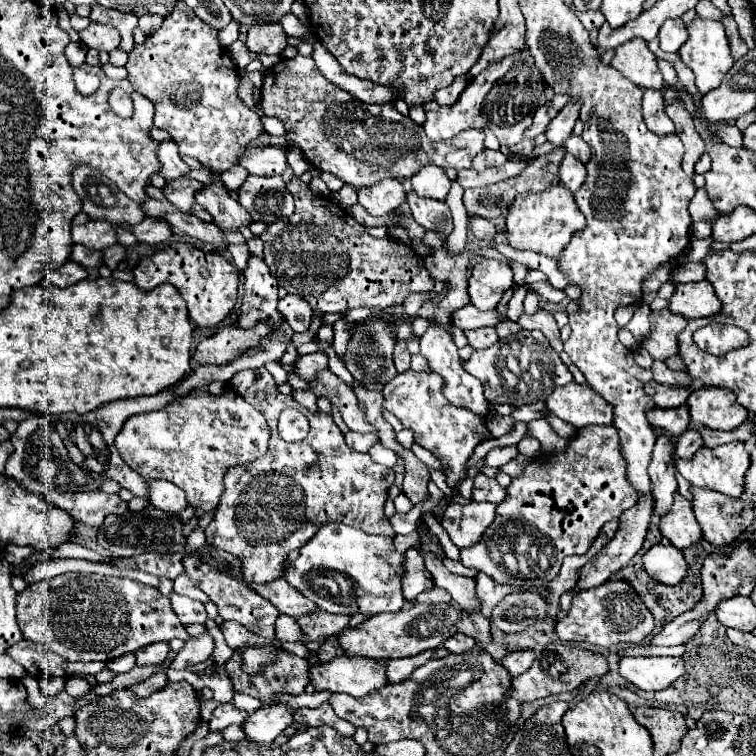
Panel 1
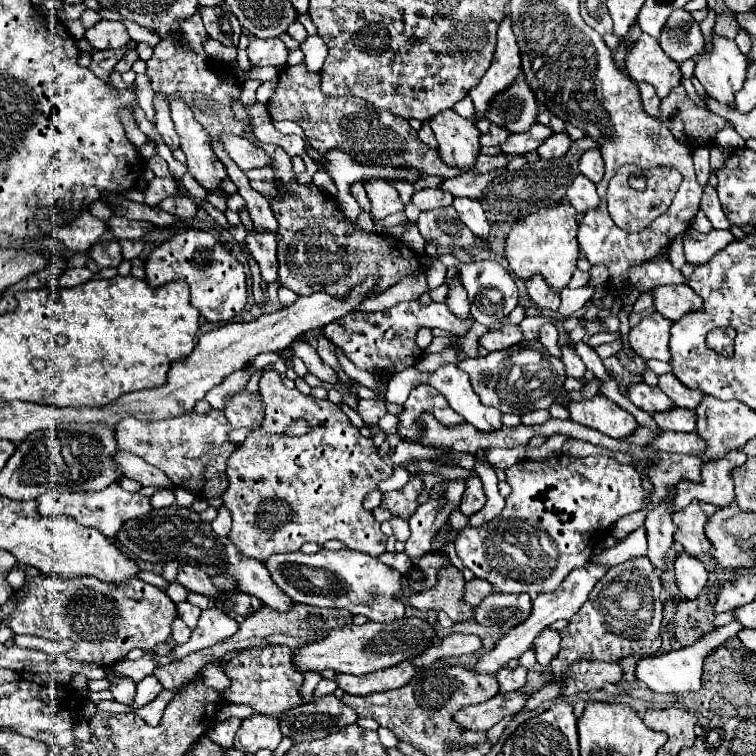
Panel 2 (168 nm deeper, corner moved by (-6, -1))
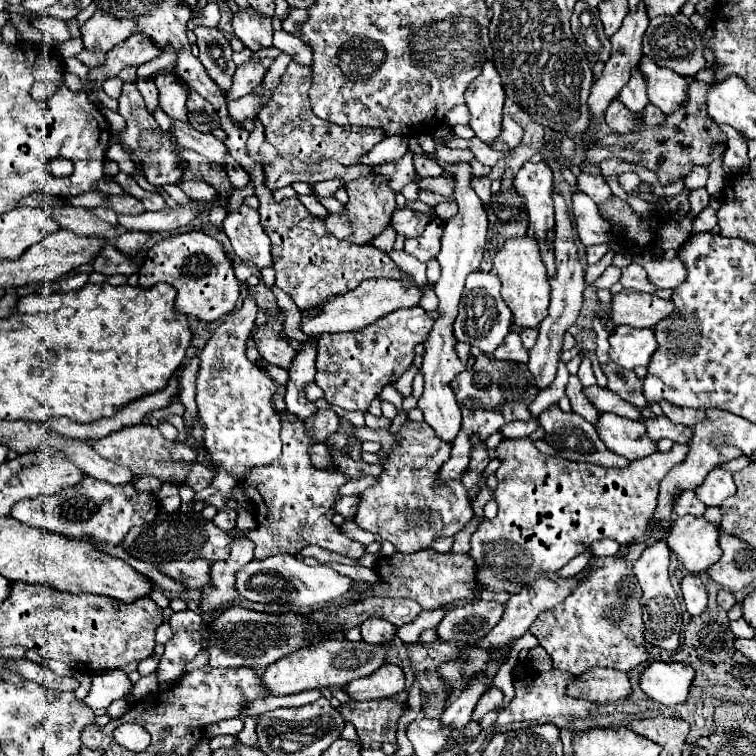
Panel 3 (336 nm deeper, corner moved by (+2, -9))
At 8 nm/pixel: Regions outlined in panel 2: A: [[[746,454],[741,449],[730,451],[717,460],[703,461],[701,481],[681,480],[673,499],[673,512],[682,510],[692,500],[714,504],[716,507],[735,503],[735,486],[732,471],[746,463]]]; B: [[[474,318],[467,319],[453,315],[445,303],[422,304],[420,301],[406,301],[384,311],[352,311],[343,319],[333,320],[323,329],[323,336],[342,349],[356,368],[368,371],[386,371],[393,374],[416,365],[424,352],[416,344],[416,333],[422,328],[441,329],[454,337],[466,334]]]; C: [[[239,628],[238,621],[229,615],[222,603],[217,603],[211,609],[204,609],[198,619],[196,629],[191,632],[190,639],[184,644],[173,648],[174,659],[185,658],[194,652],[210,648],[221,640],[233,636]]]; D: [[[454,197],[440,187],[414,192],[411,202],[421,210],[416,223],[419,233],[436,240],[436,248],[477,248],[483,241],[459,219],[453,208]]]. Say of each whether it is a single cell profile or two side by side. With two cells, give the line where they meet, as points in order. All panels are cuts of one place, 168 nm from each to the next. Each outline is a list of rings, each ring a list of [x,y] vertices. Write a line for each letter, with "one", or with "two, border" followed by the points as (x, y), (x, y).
A: one
B: one
C: one
D: two, border (452, 205), (438, 206), (430, 210), (421, 211)

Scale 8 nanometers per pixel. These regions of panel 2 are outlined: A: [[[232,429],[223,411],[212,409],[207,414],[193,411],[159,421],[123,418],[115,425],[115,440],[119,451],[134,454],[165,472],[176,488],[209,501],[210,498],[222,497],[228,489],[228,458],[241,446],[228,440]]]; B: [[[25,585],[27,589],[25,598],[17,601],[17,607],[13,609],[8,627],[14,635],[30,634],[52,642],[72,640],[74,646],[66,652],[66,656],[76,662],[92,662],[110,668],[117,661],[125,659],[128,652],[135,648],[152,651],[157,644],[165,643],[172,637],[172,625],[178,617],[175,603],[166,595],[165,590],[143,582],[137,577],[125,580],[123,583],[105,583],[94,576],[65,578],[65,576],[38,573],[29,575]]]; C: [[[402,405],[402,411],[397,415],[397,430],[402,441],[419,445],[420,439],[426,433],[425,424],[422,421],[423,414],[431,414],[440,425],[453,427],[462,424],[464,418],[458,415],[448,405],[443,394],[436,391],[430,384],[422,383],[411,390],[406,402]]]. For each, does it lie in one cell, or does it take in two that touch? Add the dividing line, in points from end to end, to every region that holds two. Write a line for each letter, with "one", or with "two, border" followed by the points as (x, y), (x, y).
A: one
B: one
C: one

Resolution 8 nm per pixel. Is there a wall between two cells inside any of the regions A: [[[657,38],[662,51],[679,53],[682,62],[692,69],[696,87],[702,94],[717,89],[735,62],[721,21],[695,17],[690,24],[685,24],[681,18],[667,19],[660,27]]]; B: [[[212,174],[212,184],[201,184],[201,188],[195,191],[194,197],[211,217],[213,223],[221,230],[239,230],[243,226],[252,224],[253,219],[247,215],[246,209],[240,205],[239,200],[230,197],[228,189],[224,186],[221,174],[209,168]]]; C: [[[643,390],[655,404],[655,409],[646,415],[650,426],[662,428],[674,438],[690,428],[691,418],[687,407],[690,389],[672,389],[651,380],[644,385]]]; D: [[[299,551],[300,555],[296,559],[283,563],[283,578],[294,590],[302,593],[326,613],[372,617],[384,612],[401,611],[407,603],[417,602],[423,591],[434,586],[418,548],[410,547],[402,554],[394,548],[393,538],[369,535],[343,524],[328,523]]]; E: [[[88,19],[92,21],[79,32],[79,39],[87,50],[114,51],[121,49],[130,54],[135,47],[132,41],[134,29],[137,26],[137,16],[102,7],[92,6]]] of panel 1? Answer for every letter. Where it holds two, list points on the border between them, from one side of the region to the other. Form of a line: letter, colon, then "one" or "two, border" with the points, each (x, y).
A: two, border (687, 24), (687, 39), (679, 48), (679, 52)
B: one
C: two, border (686, 404), (671, 408), (655, 407)
D: two, border (404, 554), (401, 563), (400, 583), (402, 597), (406, 603)
E: two, border (92, 22), (111, 25), (117, 31), (120, 38), (117, 47)

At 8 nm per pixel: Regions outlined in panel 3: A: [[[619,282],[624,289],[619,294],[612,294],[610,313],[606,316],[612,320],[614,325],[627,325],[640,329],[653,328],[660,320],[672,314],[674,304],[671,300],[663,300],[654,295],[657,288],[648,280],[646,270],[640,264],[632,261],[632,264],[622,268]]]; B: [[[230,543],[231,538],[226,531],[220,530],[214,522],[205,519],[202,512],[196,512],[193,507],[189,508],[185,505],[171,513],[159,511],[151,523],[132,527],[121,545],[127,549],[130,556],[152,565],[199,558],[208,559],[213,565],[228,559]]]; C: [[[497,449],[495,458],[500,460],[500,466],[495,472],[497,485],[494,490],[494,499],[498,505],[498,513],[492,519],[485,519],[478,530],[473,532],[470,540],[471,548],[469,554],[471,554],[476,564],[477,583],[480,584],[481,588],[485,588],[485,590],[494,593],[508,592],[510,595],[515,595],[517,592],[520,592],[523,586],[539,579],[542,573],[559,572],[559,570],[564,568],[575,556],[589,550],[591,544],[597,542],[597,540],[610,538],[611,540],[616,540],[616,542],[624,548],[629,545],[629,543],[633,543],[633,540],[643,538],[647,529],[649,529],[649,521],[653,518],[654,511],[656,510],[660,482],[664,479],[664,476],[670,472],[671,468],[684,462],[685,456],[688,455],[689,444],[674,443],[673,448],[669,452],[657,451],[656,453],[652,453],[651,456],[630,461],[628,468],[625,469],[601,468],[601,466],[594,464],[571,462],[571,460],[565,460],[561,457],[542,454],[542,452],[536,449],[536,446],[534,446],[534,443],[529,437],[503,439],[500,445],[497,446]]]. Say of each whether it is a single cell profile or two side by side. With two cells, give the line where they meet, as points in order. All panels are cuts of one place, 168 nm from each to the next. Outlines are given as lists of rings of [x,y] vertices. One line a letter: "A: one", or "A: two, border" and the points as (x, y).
A: two, border (624, 289), (628, 288), (653, 293)
B: one
C: one

